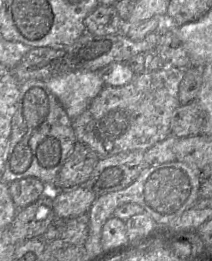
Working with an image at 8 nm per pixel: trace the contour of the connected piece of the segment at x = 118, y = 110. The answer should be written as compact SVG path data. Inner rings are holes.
M165 66L159 70L136 74L132 81L124 86L105 85L86 110L72 120L77 142L89 146L99 157L109 157L131 151L146 151L165 140L171 134L172 116L180 106L178 93L183 77L184 69Z

